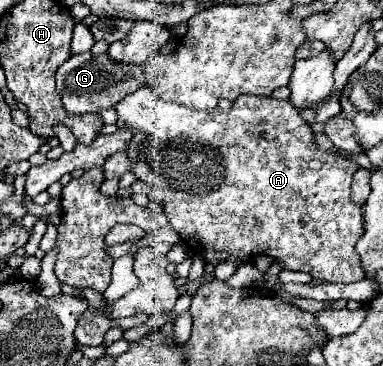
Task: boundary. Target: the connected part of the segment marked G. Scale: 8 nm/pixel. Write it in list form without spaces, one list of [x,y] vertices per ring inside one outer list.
[[[83,52],[77,56],[71,56],[56,73],[56,90],[61,96],[65,112],[71,116],[75,114],[87,114],[97,112],[101,108],[111,108],[117,104],[125,94],[135,92],[141,84],[147,82],[147,72],[141,66],[131,64],[117,64],[109,60],[105,54],[93,56],[91,52]]]

